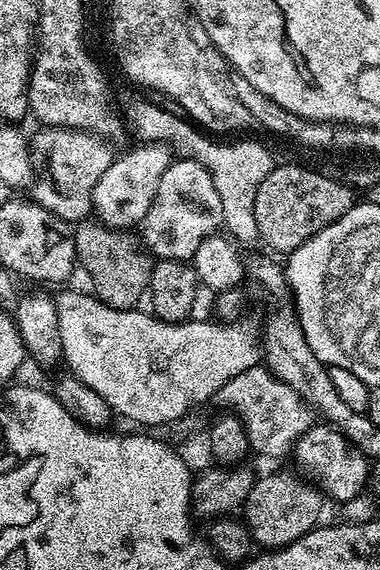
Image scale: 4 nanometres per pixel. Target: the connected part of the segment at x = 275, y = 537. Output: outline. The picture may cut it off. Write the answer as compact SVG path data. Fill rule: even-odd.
M295 470L292 471L261 474L246 497L242 519L248 524L248 532L257 548L285 547L313 531L321 522L320 514L324 511L324 503L326 504L325 496L315 482L309 481Z

